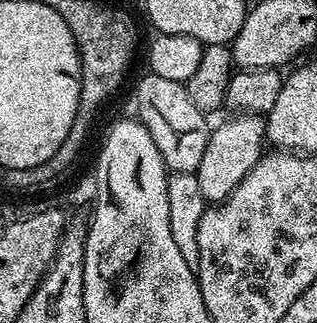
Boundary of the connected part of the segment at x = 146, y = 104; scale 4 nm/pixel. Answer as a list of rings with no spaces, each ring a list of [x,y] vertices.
[[[146,72],[134,90],[134,102],[138,105],[137,121],[148,128],[156,148],[160,148],[160,156],[164,160],[167,171],[193,174],[200,168],[200,159],[204,157],[204,148],[208,148],[212,129],[207,115],[192,104],[185,85],[176,80],[168,80],[161,76]]]

